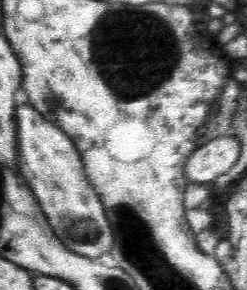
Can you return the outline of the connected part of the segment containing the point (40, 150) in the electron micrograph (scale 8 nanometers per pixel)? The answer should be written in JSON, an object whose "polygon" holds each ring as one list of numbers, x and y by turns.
{"polygon":[[21,104,16,107,18,124,18,166,34,192,40,208,62,244,75,254,98,259,112,243,112,228,106,217,103,203,86,179,83,157,74,147,70,136,59,127,46,121,32,106]]}

